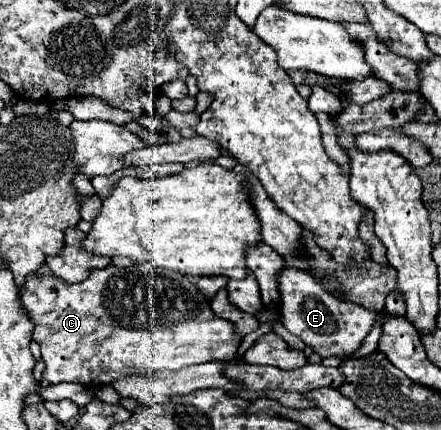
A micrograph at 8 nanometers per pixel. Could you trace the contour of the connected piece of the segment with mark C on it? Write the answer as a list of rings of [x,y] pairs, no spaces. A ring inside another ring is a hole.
[[[151,263],[91,269],[85,281],[73,285],[55,275],[31,273],[23,283],[21,301],[35,323],[33,341],[41,347],[45,361],[43,377],[51,385],[67,381],[95,387],[127,375],[179,371],[183,367],[209,361],[233,361],[243,339],[243,335],[235,333],[235,325],[231,325],[231,321],[221,319],[211,311],[209,299],[195,289],[195,283],[191,283],[187,275],[159,269]]]

